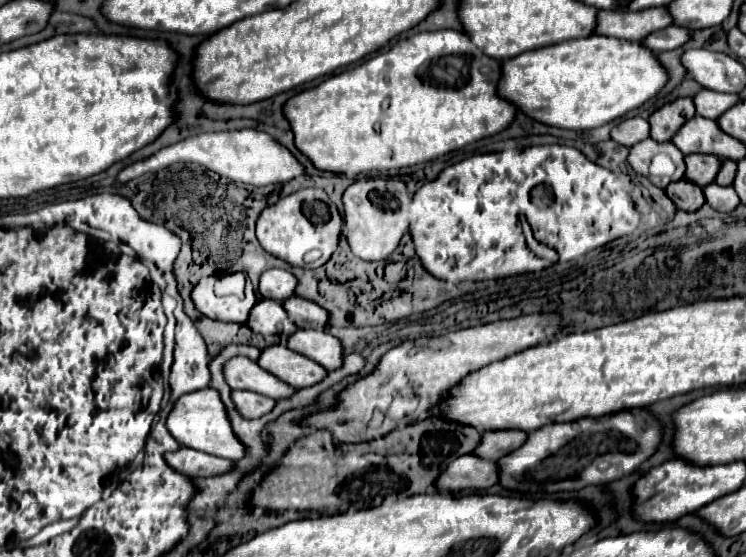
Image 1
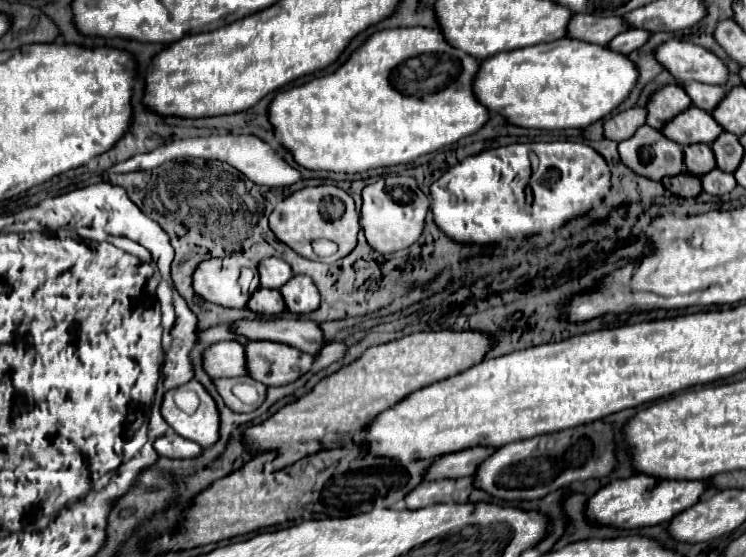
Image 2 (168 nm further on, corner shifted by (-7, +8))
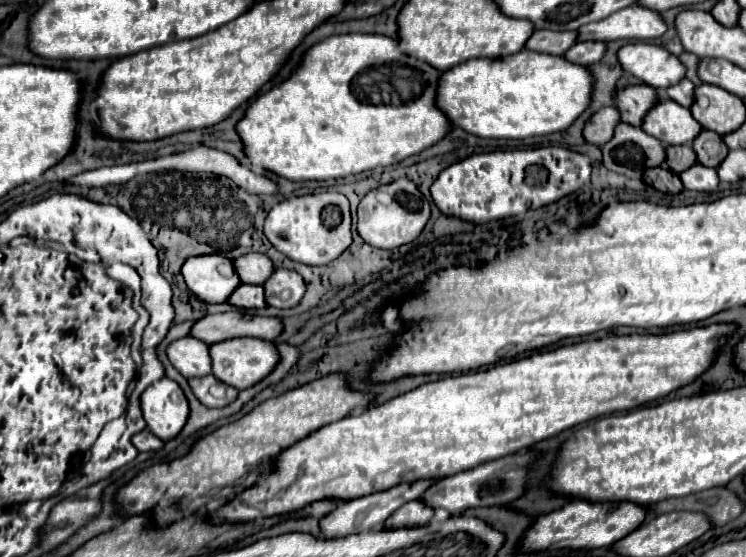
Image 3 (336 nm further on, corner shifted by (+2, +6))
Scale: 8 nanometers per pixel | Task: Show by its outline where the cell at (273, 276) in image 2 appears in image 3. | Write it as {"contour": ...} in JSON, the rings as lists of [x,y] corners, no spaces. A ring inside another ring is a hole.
{"contour":[[[246,253],[234,259],[234,269],[242,283],[264,285],[264,281],[272,275],[274,265],[264,253]]]}

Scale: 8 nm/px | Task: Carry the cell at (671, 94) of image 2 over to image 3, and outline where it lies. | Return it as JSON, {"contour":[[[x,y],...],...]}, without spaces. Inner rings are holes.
{"contour":[[[634,85],[634,87],[624,87],[614,97],[616,97],[616,107],[620,111],[620,119],[628,125],[640,127],[644,115],[658,101],[658,91],[648,85]]]}

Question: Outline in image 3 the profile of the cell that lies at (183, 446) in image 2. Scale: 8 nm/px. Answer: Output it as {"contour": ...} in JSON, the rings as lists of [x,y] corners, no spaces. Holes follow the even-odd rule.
{"contour":[[[140,431],[140,433],[136,433],[134,437],[132,437],[132,445],[138,449],[138,451],[156,451],[156,449],[160,449],[162,447],[162,441],[156,437],[156,435],[152,435],[150,431]]]}

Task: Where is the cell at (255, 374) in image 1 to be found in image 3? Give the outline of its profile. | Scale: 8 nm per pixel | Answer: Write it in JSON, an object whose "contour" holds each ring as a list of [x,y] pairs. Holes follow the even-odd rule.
{"contour":[[[182,337],[172,341],[166,347],[166,355],[174,365],[174,369],[186,379],[212,373],[212,359],[208,353],[208,345],[194,337]]]}

